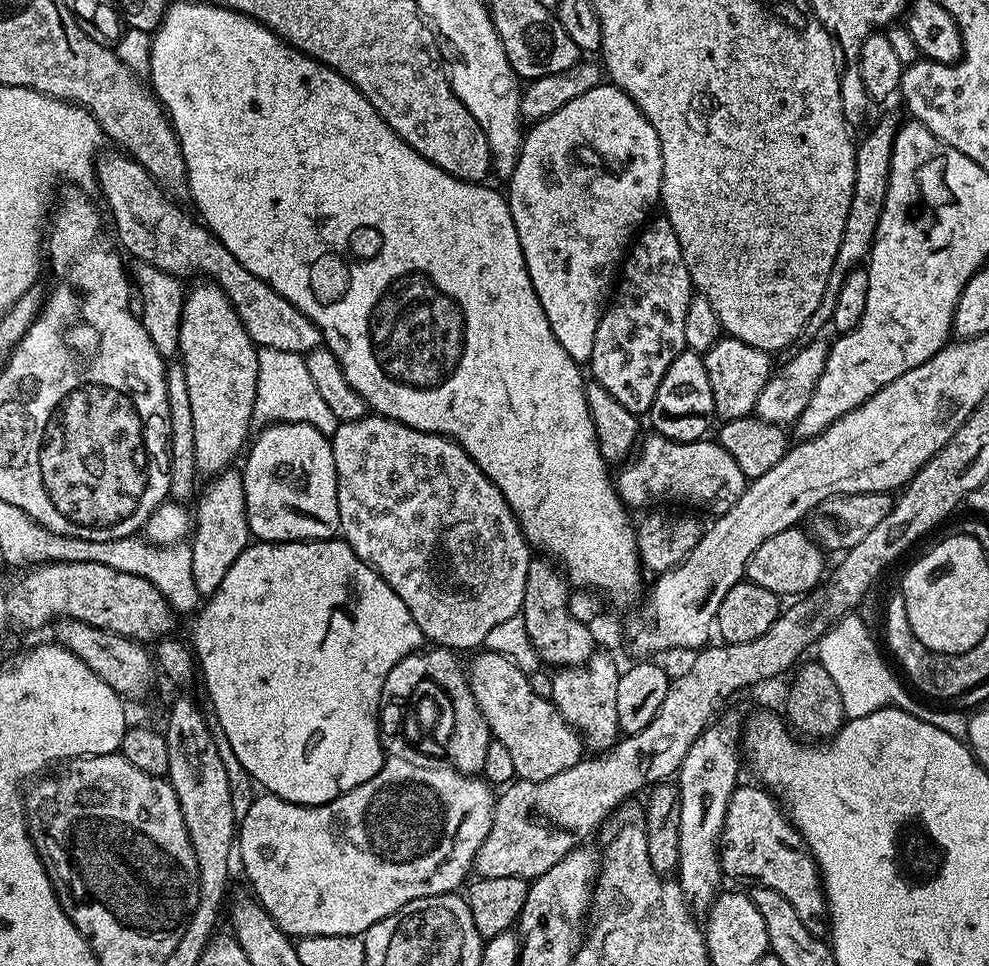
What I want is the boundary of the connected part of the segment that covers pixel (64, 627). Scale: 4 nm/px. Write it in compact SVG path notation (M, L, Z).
M61 618L55 621L55 628L55 643L82 658L82 662L86 662L86 666L90 666L90 670L94 670L94 674L98 674L98 678L102 678L102 682L109 684L125 701L144 700L151 694L152 683L158 677L158 668L154 663L153 653L149 650L147 652L144 649L147 647L141 641L131 640L129 636L119 636L110 630L102 630L98 626L90 626L77 620Z

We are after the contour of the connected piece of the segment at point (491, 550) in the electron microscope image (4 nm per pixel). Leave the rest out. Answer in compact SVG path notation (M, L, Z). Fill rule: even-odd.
M366 414L361 420L346 420L336 425L335 434L330 437L332 442L332 453L334 454L334 470L336 471L336 485L338 486L338 514L340 515L340 532L345 544L348 544L362 558L362 562L370 565L376 573L382 577L406 602L414 622L418 622L418 630L422 630L425 641L442 648L461 650L460 648L472 648L476 650L484 643L484 639L490 630L500 622L508 618L520 615L522 598L526 594L526 570L534 558L530 551L528 539L525 538L516 515L510 510L506 498L482 474L482 470L462 450L462 446L456 443L451 436L439 436L436 432L423 432L414 430L397 420L388 420L385 416Z

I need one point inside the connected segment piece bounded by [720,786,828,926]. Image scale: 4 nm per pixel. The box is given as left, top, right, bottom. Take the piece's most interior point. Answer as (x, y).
(759, 842)

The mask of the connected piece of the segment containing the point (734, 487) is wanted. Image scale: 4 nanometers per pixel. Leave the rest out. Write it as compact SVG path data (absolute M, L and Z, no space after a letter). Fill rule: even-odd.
M659 434L651 435L639 441L634 457L614 476L620 501L629 509L647 509L651 500L688 500L689 509L705 508L711 514L719 514L730 510L730 506L742 498L746 478L738 462L734 462L715 439L705 438L687 444Z

